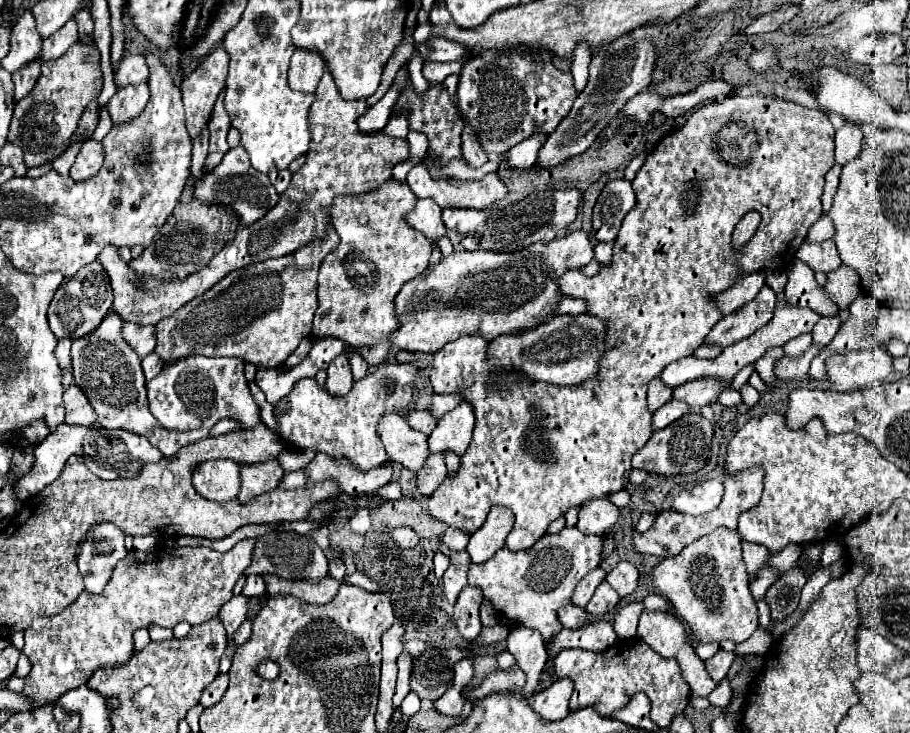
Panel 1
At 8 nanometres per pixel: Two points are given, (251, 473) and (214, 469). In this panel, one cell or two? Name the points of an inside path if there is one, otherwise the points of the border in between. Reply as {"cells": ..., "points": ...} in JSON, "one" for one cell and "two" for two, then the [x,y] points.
{"cells":"two","points":[[238,499],[242,482],[242,478],[240,475],[240,465]]}

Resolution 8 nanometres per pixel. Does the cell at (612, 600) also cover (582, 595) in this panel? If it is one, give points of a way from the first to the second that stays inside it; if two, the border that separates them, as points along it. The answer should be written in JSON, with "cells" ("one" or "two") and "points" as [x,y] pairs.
{"cells":"two","points":[[585,607],[589,603],[589,600],[591,600],[591,598],[593,597],[593,594],[595,593],[597,586],[600,586],[604,581],[606,581]]}

